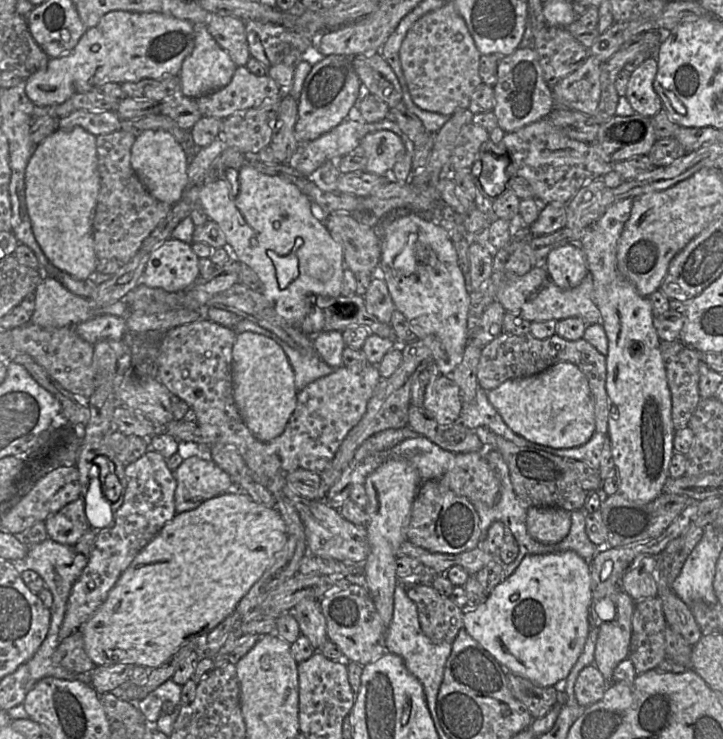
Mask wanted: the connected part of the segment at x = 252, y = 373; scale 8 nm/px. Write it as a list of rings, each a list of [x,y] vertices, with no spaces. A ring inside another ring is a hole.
[[[241,332],[232,346],[232,391],[237,410],[252,434],[268,443],[281,435],[291,417],[297,398],[294,372],[281,346],[254,332]]]

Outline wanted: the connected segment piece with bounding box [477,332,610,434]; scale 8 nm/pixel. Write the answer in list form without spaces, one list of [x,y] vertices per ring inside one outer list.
[[[530,332],[522,335],[501,333],[482,348],[477,366],[477,380],[481,388],[489,391],[498,387],[506,380],[533,376],[560,362],[573,363],[586,375],[594,397],[595,432],[607,434],[610,401],[606,391],[606,356],[583,338],[570,341],[557,334],[546,339],[538,339]]]

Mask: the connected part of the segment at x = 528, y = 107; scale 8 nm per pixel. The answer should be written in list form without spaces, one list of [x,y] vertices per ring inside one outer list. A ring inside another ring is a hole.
[[[517,48],[500,59],[497,82],[493,86],[495,106],[493,112],[498,121],[499,133],[514,132],[528,124],[547,117],[555,107],[552,91],[544,79],[538,54],[534,48]]]

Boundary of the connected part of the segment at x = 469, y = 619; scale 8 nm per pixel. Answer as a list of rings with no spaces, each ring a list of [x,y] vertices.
[[[571,550],[526,555],[515,572],[498,584],[482,604],[465,610],[465,630],[507,671],[537,686],[554,686],[563,691],[591,629],[590,562]]]

